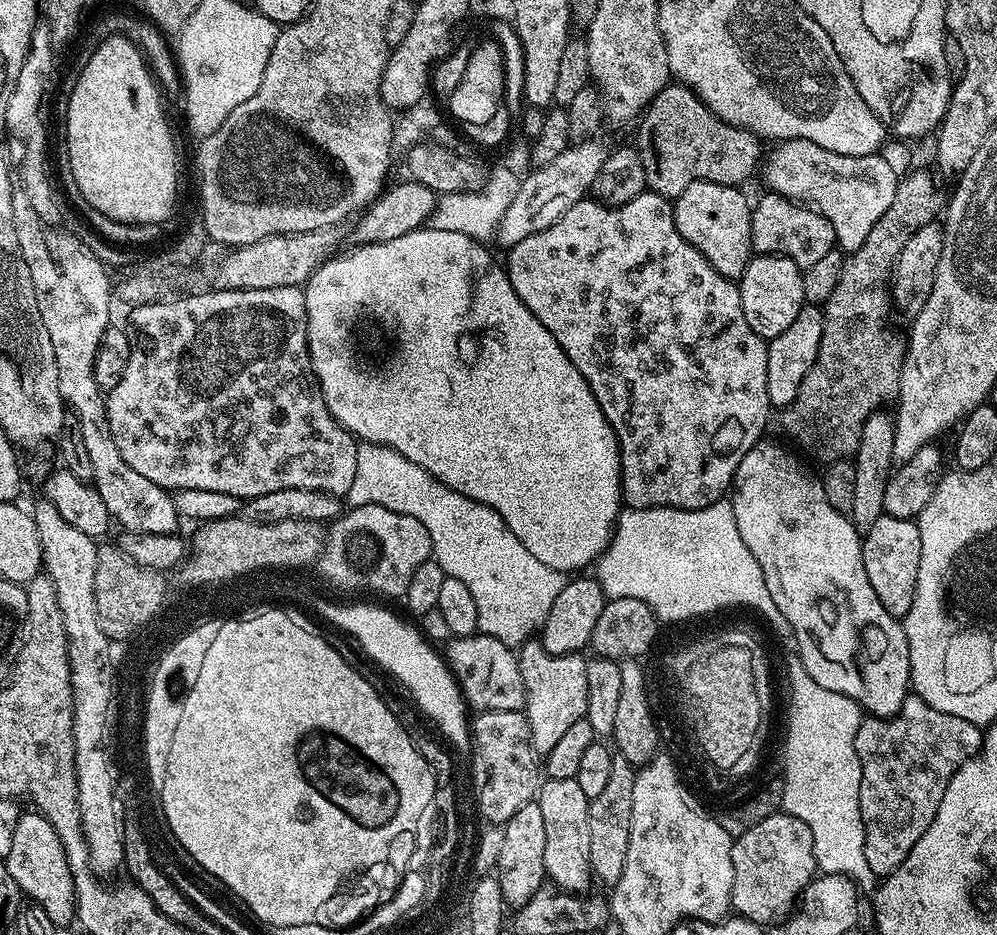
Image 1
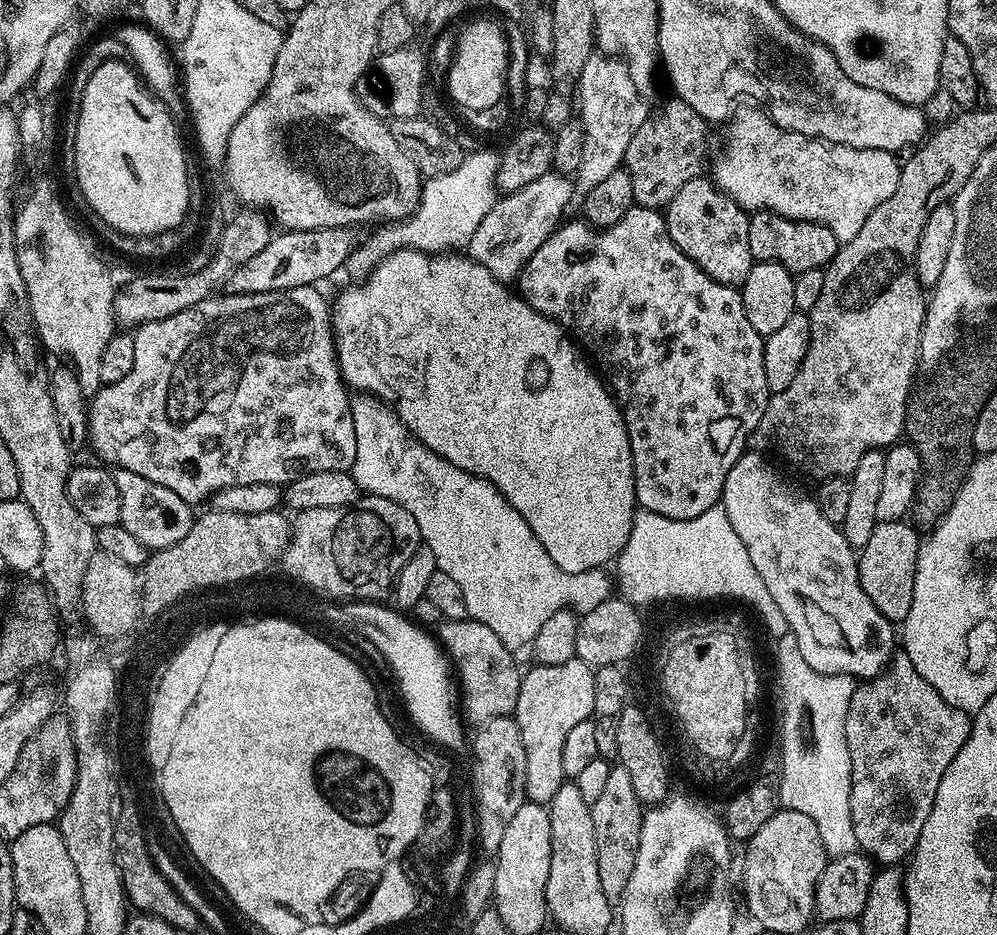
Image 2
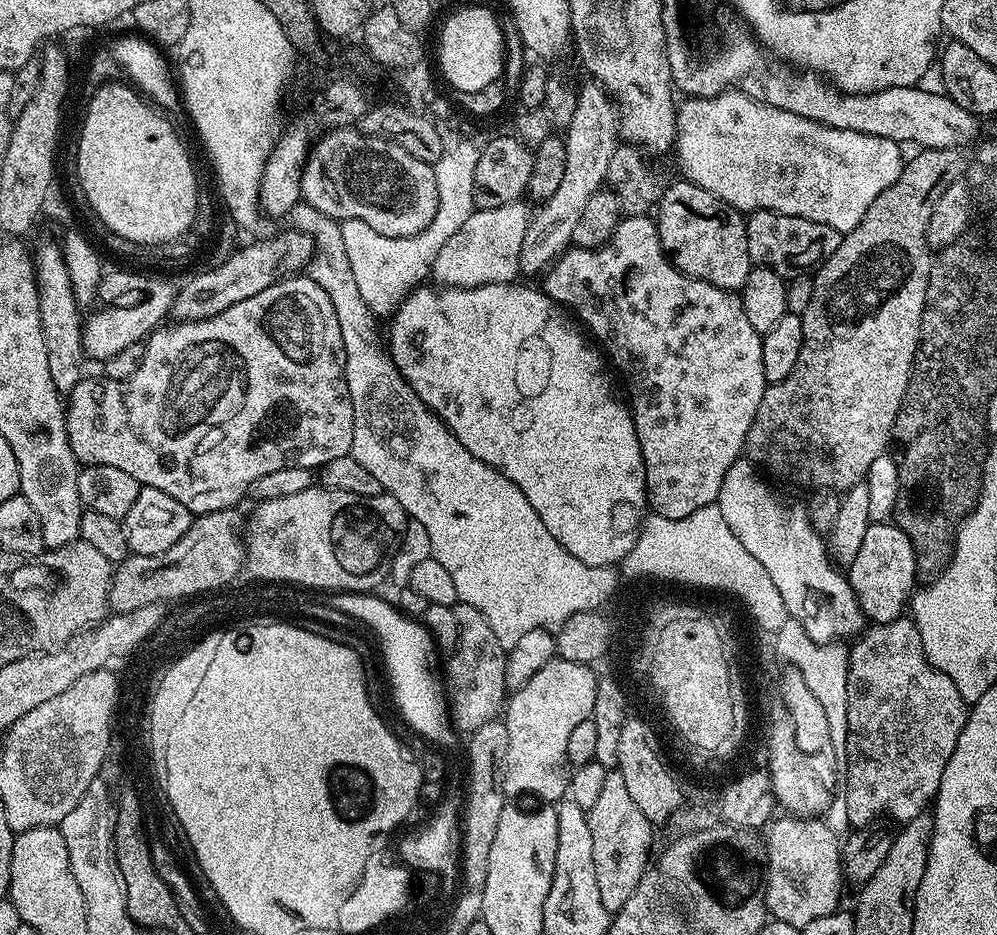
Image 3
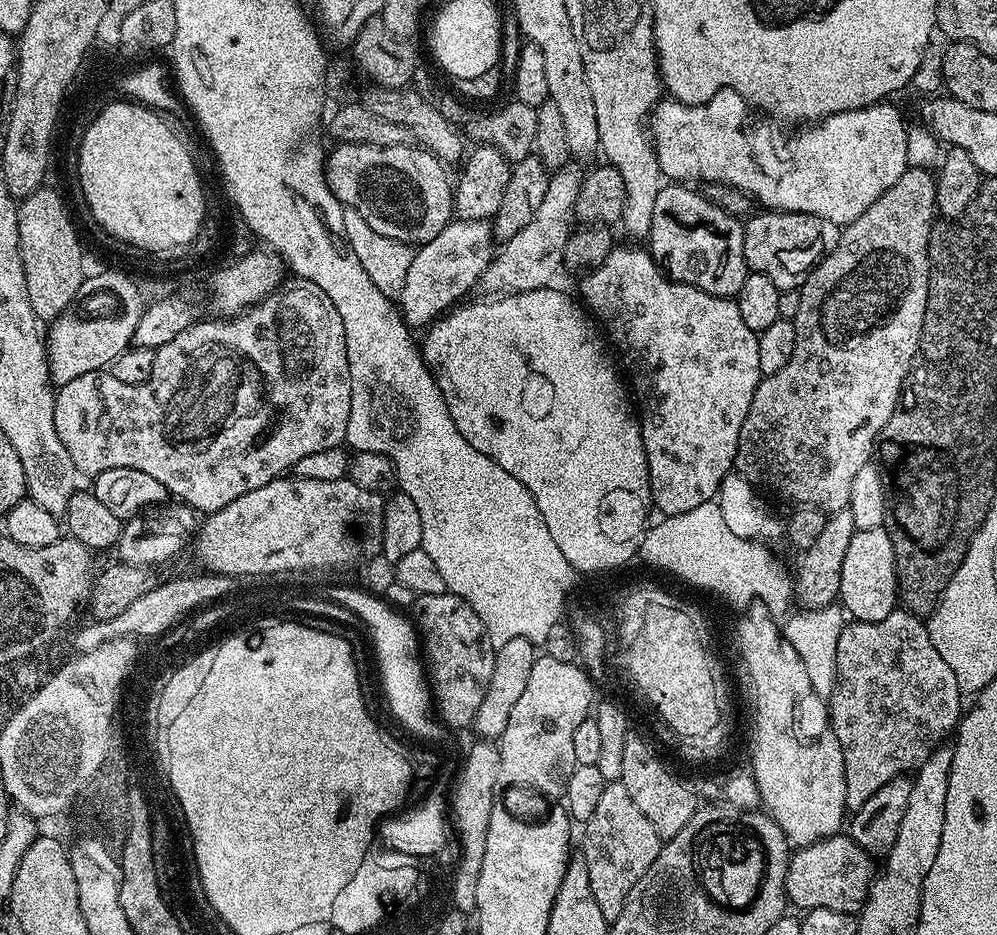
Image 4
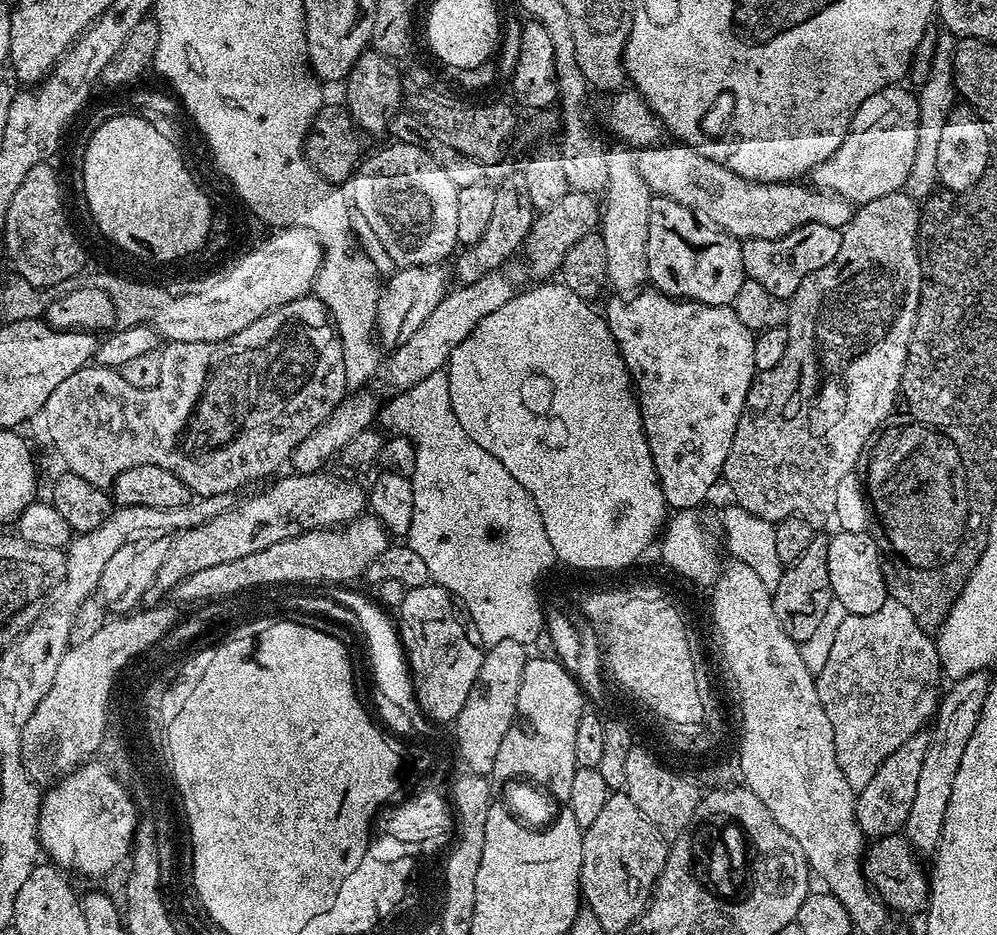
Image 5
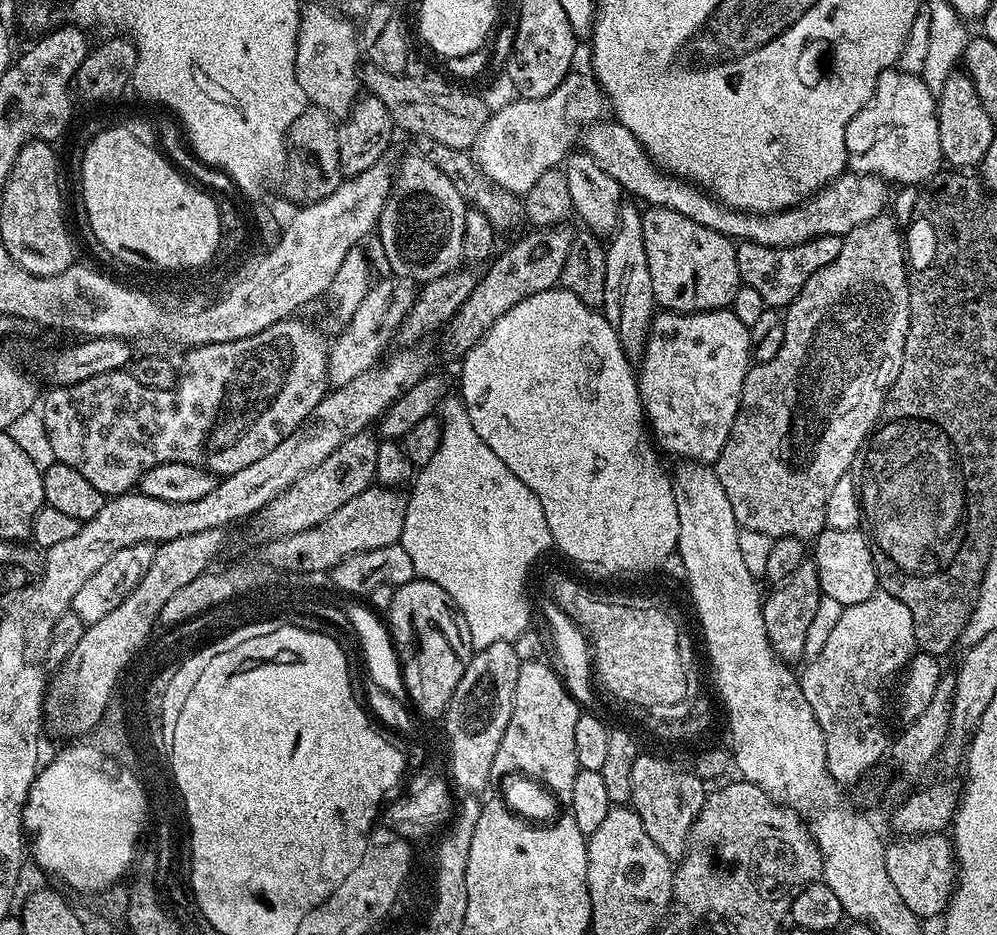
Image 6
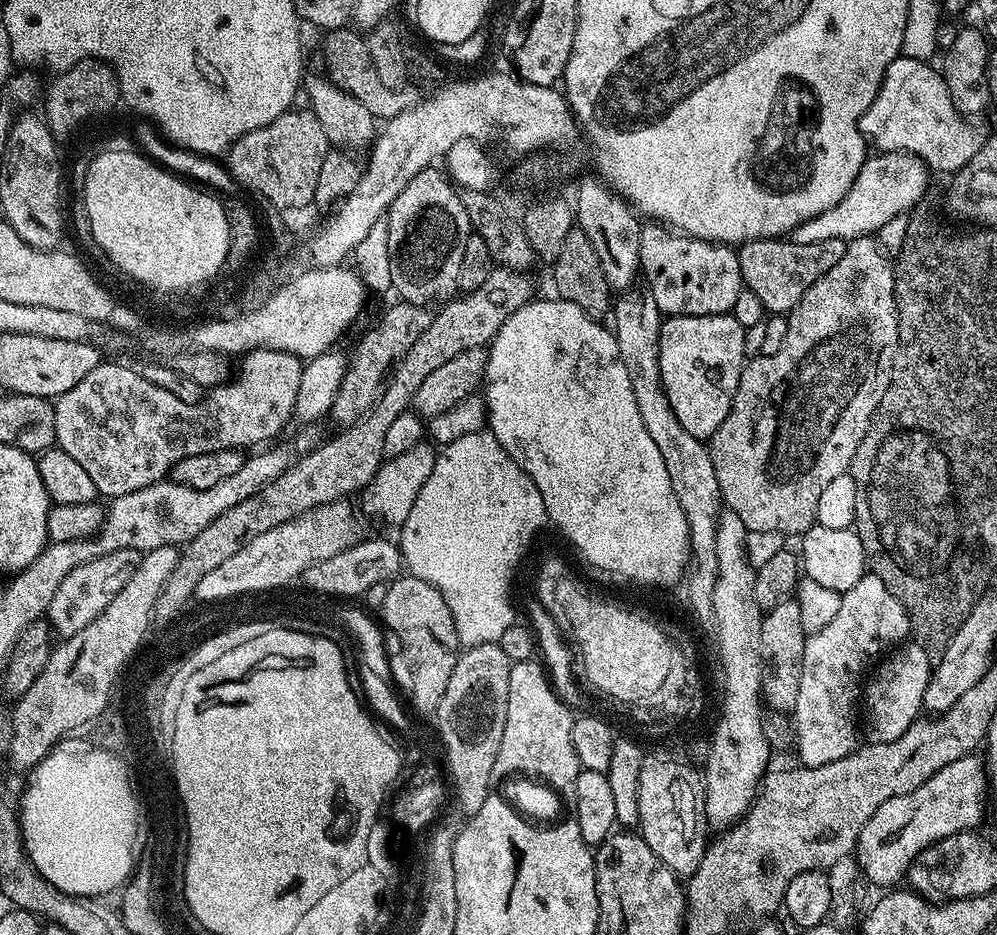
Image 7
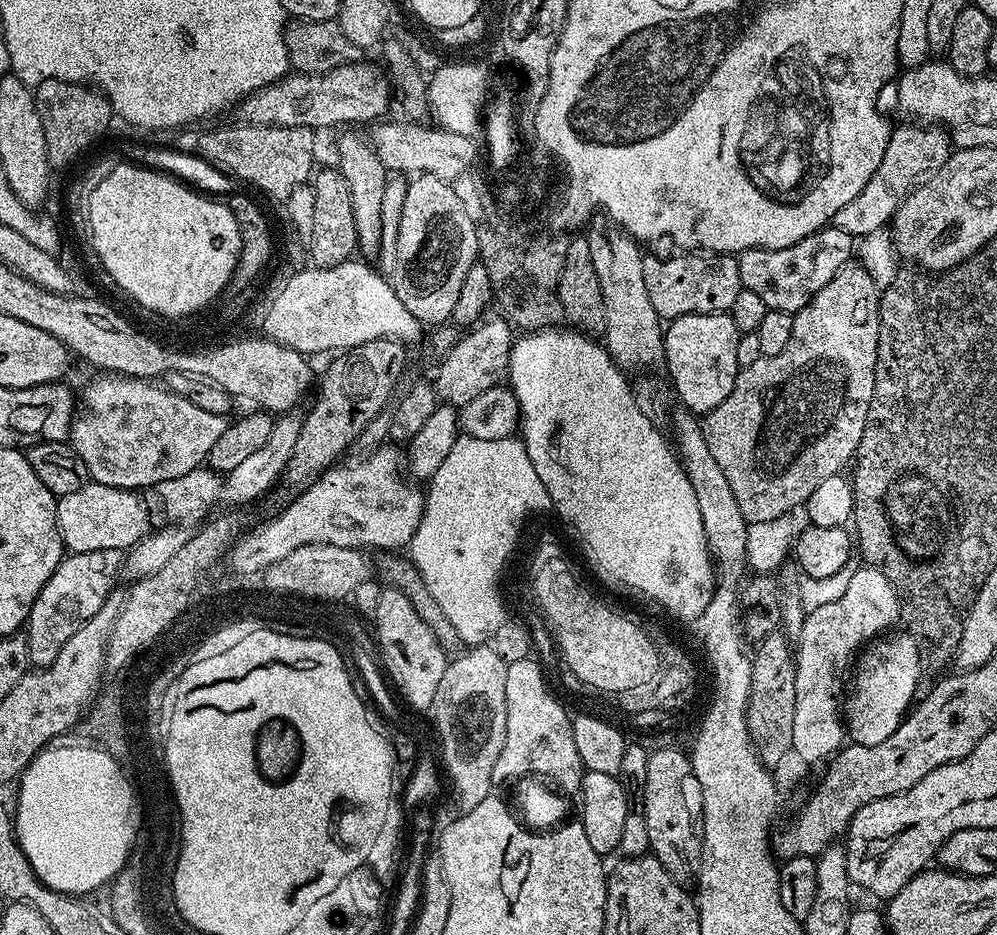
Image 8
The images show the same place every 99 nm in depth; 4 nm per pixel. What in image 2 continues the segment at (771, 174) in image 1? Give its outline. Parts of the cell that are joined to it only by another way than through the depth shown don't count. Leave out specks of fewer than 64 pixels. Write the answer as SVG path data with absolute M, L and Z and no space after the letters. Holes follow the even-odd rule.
M756 106L737 107L726 127L724 149L716 161L711 161L710 179L749 214L773 212L791 220L809 220L826 226L836 240L845 244L854 238L854 234L858 234L858 230L862 230L866 218L874 214L874 206L882 206L882 202L886 202L886 198L890 198L898 187L901 167L895 155L886 150L862 150L806 138L797 132L779 128L766 112Z

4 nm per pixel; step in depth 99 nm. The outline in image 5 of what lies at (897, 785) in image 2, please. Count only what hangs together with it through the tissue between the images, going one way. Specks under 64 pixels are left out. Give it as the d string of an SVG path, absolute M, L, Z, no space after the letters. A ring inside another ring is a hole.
M891 598L879 610L874 610L874 614L848 615L844 619L830 645L826 666L815 673L815 678L818 702L822 702L822 710L826 710L826 718L830 718L834 730L838 766L842 766L842 775L855 793L874 778L878 766L882 766L898 746L929 727L942 699L942 673L935 639L914 622L914 614L910 614L902 602Z

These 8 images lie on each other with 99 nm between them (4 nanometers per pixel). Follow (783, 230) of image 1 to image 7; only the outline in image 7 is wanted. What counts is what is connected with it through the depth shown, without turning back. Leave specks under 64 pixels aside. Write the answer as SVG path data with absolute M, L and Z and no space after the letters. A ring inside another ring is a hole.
M791 238L775 240L745 240L738 248L738 266L744 279L744 287L758 294L765 313L787 314L795 304L842 258L846 244L838 238L829 238L826 242L799 244Z

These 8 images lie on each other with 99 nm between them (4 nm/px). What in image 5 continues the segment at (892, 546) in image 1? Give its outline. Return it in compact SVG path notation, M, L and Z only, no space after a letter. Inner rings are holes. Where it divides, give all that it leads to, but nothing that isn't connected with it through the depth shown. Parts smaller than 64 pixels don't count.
M837 531L828 541L826 566L830 566L832 595L848 611L849 616L874 614L890 598L880 565L882 548L875 535L868 532Z

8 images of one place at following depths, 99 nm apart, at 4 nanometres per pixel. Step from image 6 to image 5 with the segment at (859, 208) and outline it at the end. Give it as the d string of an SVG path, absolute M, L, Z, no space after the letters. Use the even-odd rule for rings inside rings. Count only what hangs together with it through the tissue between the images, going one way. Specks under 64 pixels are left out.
M687 143L673 145L673 148L641 148L635 153L638 174L642 174L646 186L650 186L655 195L670 198L678 202L678 206L686 206L698 222L711 224L741 242L750 238L782 238L790 234L790 230L798 230L798 226L807 224L834 226L842 230L852 221L852 201L838 194L815 186L803 188L800 182L755 184Z

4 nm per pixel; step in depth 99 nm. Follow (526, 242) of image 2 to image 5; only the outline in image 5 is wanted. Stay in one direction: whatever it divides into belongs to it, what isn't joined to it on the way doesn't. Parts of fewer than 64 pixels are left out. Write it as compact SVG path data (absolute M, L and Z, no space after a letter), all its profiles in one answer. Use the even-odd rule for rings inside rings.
M440 266L401 268L387 277L380 290L376 315L378 340L385 349L395 349L397 344L402 344L406 338L410 338L410 334L414 334L414 330L418 330L418 326L422 326L422 322L426 322L426 318L434 314L438 302L444 300L450 283L448 284L442 269Z

